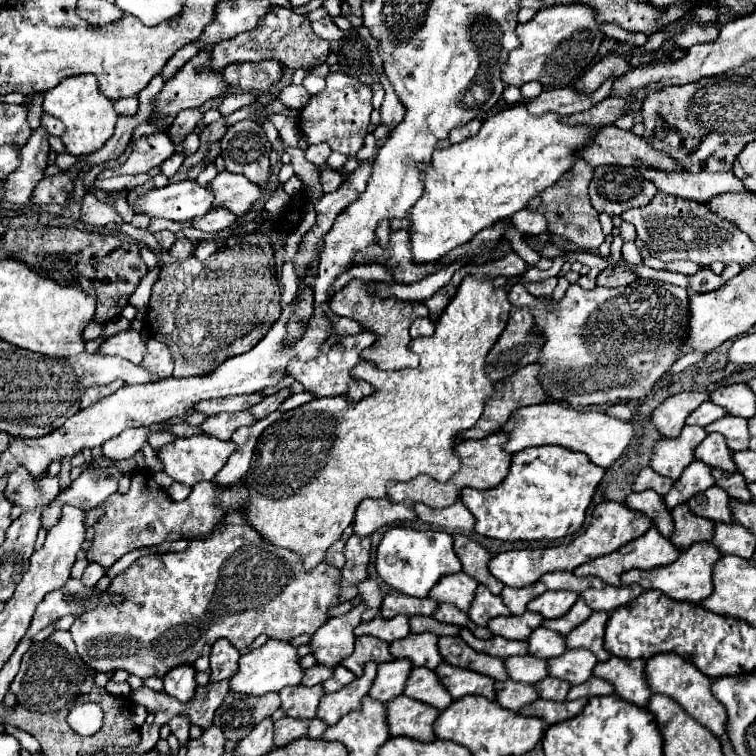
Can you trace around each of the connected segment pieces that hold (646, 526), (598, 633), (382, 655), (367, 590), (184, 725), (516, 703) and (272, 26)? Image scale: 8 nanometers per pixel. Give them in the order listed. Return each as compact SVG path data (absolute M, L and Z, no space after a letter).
M602 502L594 508L592 512L592 524L588 526L588 530L584 534L580 534L572 544L552 546L544 549L536 548L536 550L508 550L502 552L498 556L494 556L490 560L490 572L504 582L506 586L514 586L514 588L522 588L522 586L530 586L534 584L542 574L546 572L556 572L556 570L574 570L580 564L590 562L592 558L598 556L608 556L612 552L616 552L620 546L628 544L634 538L640 538L646 530L650 530L654 524L650 522L650 518L646 518L644 514L638 514L634 510L630 510L628 506L620 504L620 502Z
M592 612L592 616L582 622L574 632L566 636L568 648L586 648L596 654L600 662L606 662L610 654L604 650L604 626L608 622L606 612Z
M360 636L356 638L356 648L354 652L342 662L342 666L346 666L350 672L354 672L356 676L362 676L362 670L364 670L364 664L366 662L390 662L394 660L394 656L390 654L390 646L386 642L382 642L380 638L374 638L374 636Z
M366 578L358 588L360 588L360 596L362 596L364 604L368 606L366 612L362 614L362 620L370 622L372 618L376 618L380 614L380 606L382 606L382 600L384 600L382 590L380 590L378 582L372 580L372 578Z
M178 714L176 718L172 718L172 720L168 722L168 726L170 726L172 734L174 734L174 736L180 740L180 744L186 744L186 742L188 742L188 732L190 732L190 718L186 718L186 716Z
M506 680L506 682L496 682L496 702L512 712L518 712L522 706L532 704L534 700L538 700L538 692L534 690L532 684L522 684L522 682L514 682L514 680Z
M276 6L270 14L266 14L262 18L262 22L258 22L258 26L250 32L242 32L230 40L218 42L212 48L212 66L214 70L222 70L228 64L234 62L262 62L262 60L278 60L282 66L290 68L290 70L312 70L320 64L326 62L330 54L330 46L326 40L318 38L312 32L310 20L302 14L296 14L292 8L280 8Z

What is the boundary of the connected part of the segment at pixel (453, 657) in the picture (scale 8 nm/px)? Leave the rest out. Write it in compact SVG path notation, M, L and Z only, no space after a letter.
M442 636L438 642L438 648L440 648L444 662L448 662L452 666L474 670L474 672L486 674L494 680L506 680L508 678L502 658L472 650L466 642L462 642L460 636Z

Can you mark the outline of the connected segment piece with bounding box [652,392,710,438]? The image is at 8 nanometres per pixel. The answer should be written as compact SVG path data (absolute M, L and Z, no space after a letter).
M682 392L670 396L652 412L652 424L662 432L664 438L676 438L686 424L686 416L690 416L690 412L694 412L706 400L710 400L710 396L702 392Z

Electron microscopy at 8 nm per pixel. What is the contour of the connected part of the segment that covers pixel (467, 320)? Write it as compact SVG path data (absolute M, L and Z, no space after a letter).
M468 274L456 296L450 300L450 304L446 306L446 310L442 312L442 316L438 318L436 322L436 332L434 336L430 338L416 338L410 342L410 348L412 352L420 354L420 364L418 368L402 368L402 370L394 370L394 372L384 372L382 368L378 368L376 364L370 364L366 360L358 362L356 368L352 368L352 376L354 378L360 378L360 380L366 380L370 382L372 386L376 386L376 392L358 400L358 402L350 402L342 396L334 396L334 398L314 398L312 402L304 404L304 406L298 406L294 410L288 410L282 414L280 420L276 420L272 426L268 426L262 436L258 438L258 444L256 444L256 450L254 450L254 456L252 456L252 466L244 478L244 482L250 486L250 498L248 498L248 504L246 504L246 518L250 522L250 526L254 526L264 538L270 538L272 544L276 546L286 546L294 552L298 552L302 556L302 562L304 562L304 568L306 570L312 570L314 566L318 566L322 560L324 560L324 554L326 550L336 542L340 540L344 528L354 520L354 510L358 508L358 504L364 500L364 498L386 498L386 488L390 482L408 482L412 478L416 478L418 474L428 474L432 478L436 478L438 482L446 482L448 478L452 478L458 470L460 470L460 458L456 456L456 442L458 442L458 436L462 432L466 432L468 428L472 428L478 418L482 416L482 410L484 410L484 402L490 400L490 396L494 396L494 382L488 378L486 374L486 356L488 356L488 350L492 350L492 346L496 344L496 340L500 338L502 330L506 328L506 322L508 322L508 314L510 314L510 300L508 300L508 292L504 286L494 286L492 278L484 278L484 280L478 280L476 276Z

